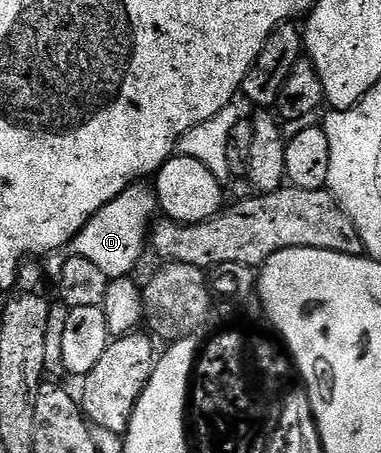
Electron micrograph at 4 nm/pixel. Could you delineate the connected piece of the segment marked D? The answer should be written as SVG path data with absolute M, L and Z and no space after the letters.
M139 181L123 189L108 205L104 205L80 229L80 233L68 244L70 255L84 257L92 265L100 265L110 279L125 279L133 276L134 266L142 259L142 250L147 250L152 224L159 214L158 195L153 186Z

